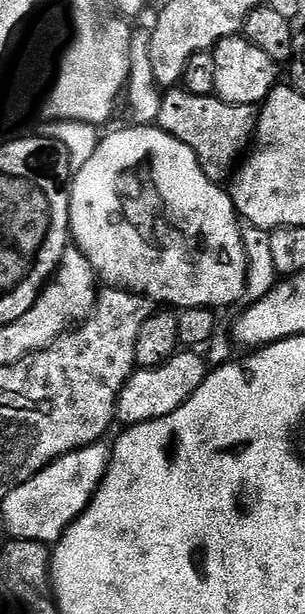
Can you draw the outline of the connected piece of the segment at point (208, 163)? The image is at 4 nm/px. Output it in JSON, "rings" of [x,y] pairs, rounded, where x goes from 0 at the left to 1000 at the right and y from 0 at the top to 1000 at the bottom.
{"rings":[[[590,143],[554,145],[541,151],[554,153],[528,163],[518,204],[548,218],[610,235],[623,248],[636,248],[662,280],[675,280],[695,296],[731,298],[764,282],[780,259],[803,249],[800,236],[830,230],[843,181],[823,173],[731,166],[705,156],[679,160],[669,153],[626,153],[616,147],[577,145]]]}

